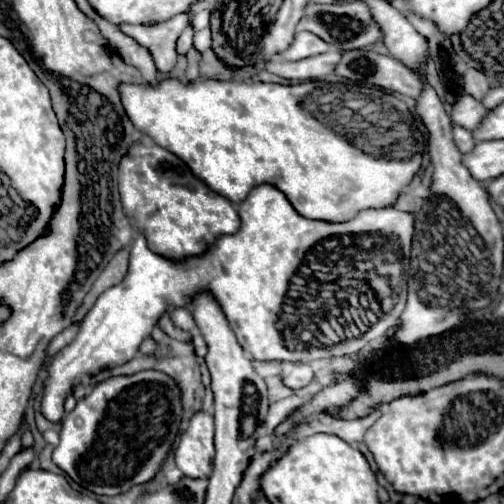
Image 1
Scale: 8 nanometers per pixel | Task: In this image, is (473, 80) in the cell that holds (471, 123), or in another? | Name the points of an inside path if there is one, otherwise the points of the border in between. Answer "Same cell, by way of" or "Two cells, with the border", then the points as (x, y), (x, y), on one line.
Two cells, with the border (462, 92), (471, 95), (472, 97), (474, 97), (474, 99), (477, 99), (478, 101), (482, 102)

